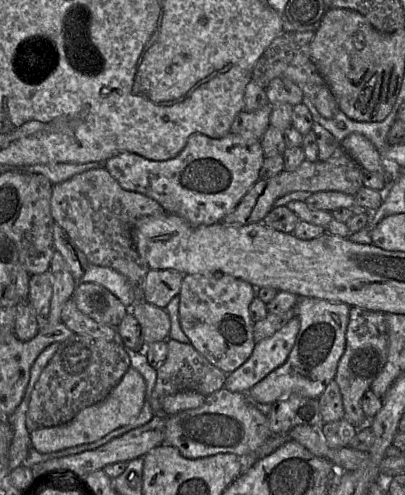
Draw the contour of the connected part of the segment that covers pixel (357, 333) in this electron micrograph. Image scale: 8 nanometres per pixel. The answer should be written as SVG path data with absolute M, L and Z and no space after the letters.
M351 307L346 330L345 350L338 362L334 381L339 385L345 418L354 426L361 426L367 419L362 409L362 397L383 369L388 353L386 315L361 307Z

